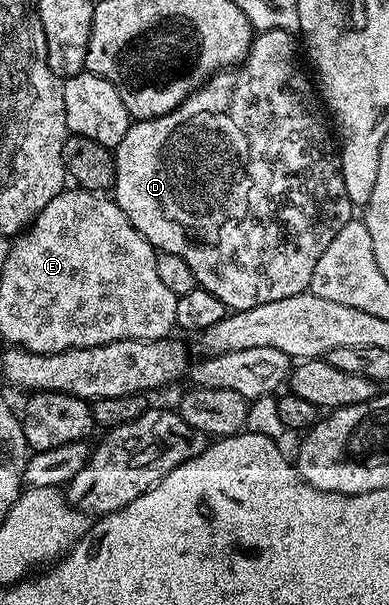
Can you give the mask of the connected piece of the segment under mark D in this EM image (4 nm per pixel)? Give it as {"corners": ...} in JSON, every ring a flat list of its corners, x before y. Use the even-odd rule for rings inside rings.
{"corners":[[279,28,258,32,252,38,246,60,239,66,228,67,211,76,187,100,177,105,177,109,161,117,132,122,125,137,121,137,121,141,113,148,115,157,113,198,121,213,129,217,133,229,137,229,137,233,148,239,156,252,181,257,181,261,185,261,185,265,193,269,196,284,213,293,213,297,217,297,217,301,221,301,232,312,253,309,269,301,281,301,281,297,304,294,310,288,317,257,325,253,329,241,333,241,333,237,337,237,337,233,341,233,341,229,353,217,349,193,345,193,345,177,341,177,337,143,328,120,327,123,323,120,324,112,321,110,321,99,316,88,313,83,311,88,306,73,299,68,298,59,301,59,301,55,300,52,299,55,295,52,295,43,297,47,297,39,292,32]]}

